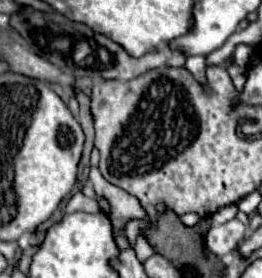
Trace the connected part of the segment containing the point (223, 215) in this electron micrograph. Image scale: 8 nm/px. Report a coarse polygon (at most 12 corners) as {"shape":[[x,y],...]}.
{"shape":[[236,205],[216,211],[212,215],[214,223],[226,223],[238,213]]}

